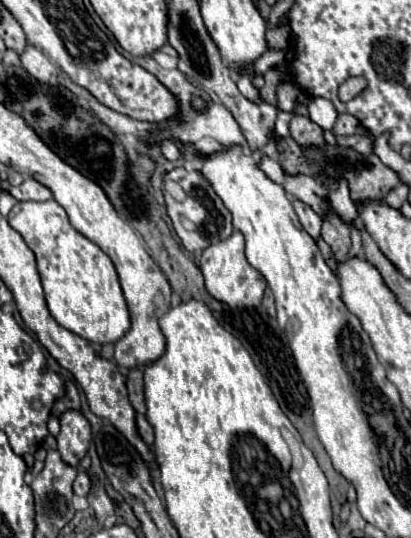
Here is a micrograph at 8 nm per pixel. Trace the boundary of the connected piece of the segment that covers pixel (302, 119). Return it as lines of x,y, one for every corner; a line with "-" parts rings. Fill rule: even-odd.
295,116
295,118
291,120
289,128
291,128
291,138
293,138
301,148
325,146
323,128
319,128
315,122
311,122
309,116

